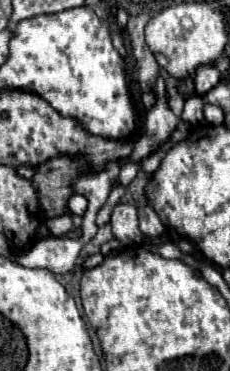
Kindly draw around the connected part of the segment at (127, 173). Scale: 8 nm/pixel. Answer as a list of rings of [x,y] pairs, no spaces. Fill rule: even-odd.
[[[129,163],[129,165],[125,165],[125,167],[121,169],[121,173],[119,173],[119,183],[129,185],[129,183],[135,179],[135,175],[139,173],[139,169],[141,169],[139,163]]]

